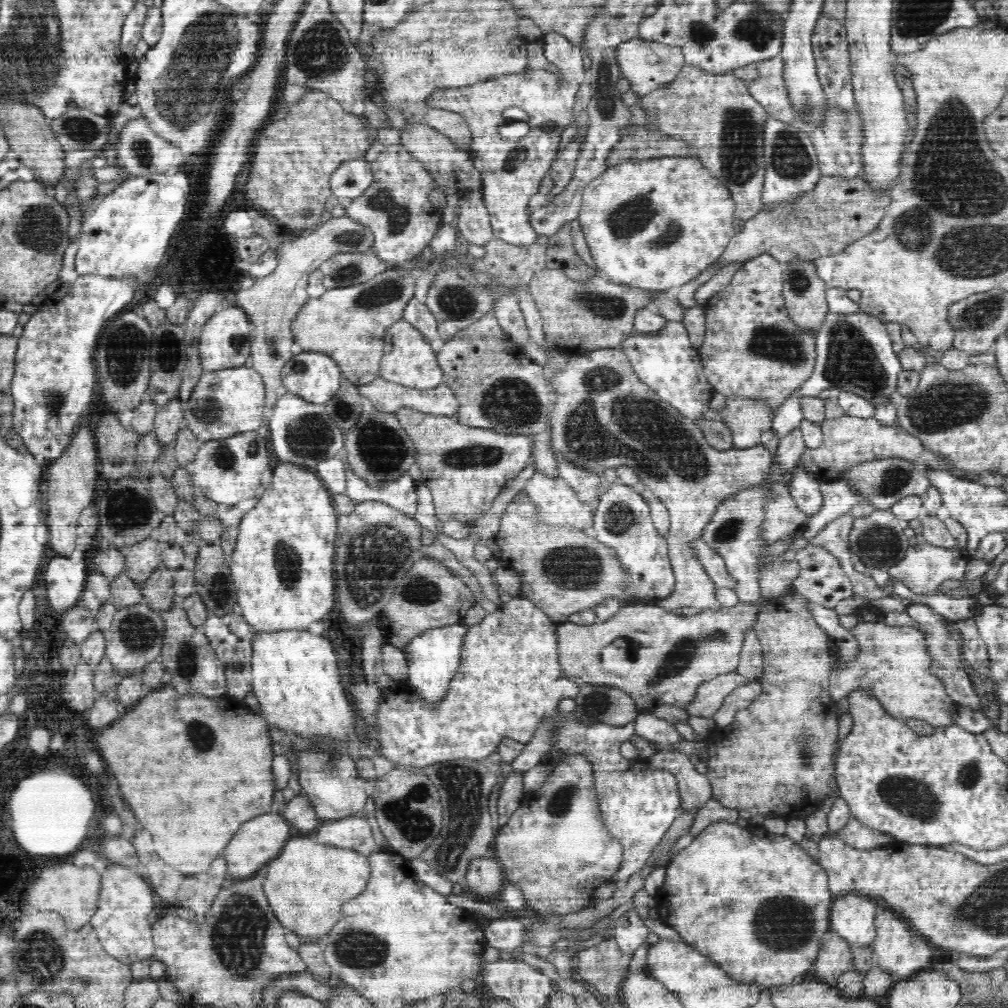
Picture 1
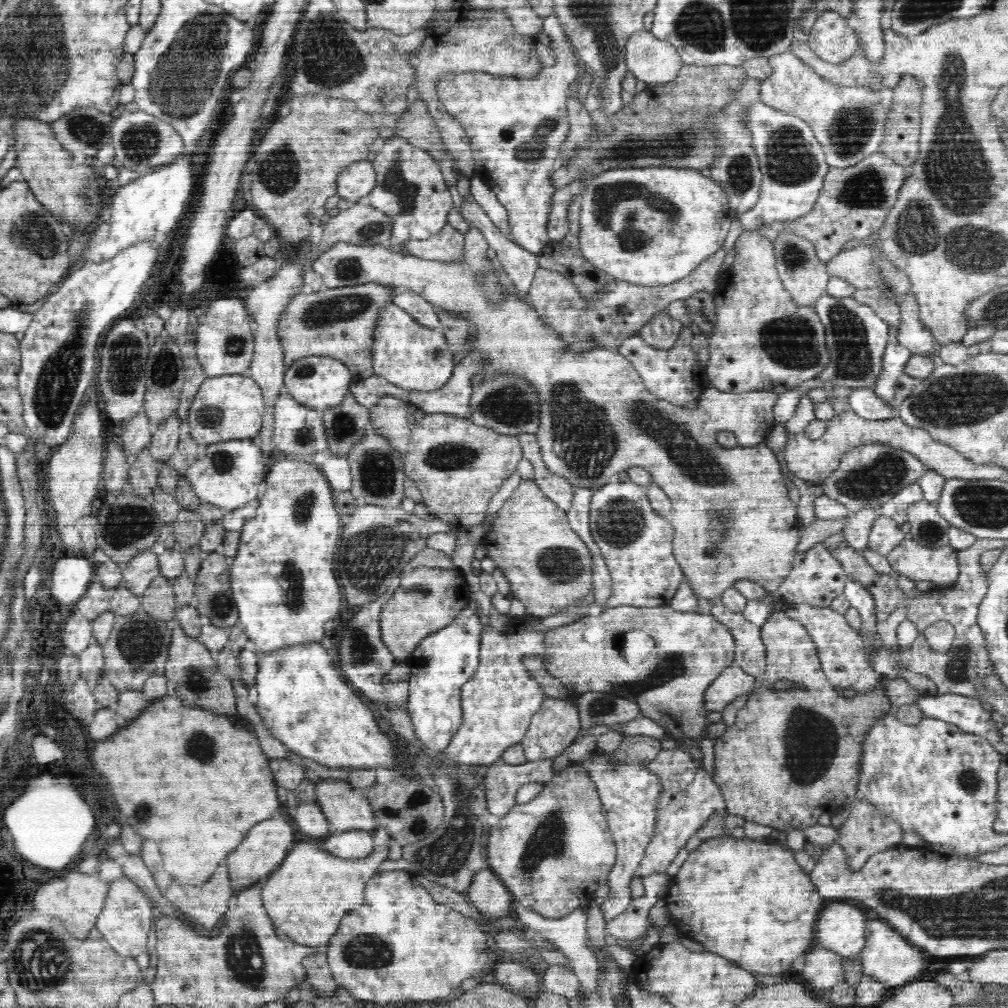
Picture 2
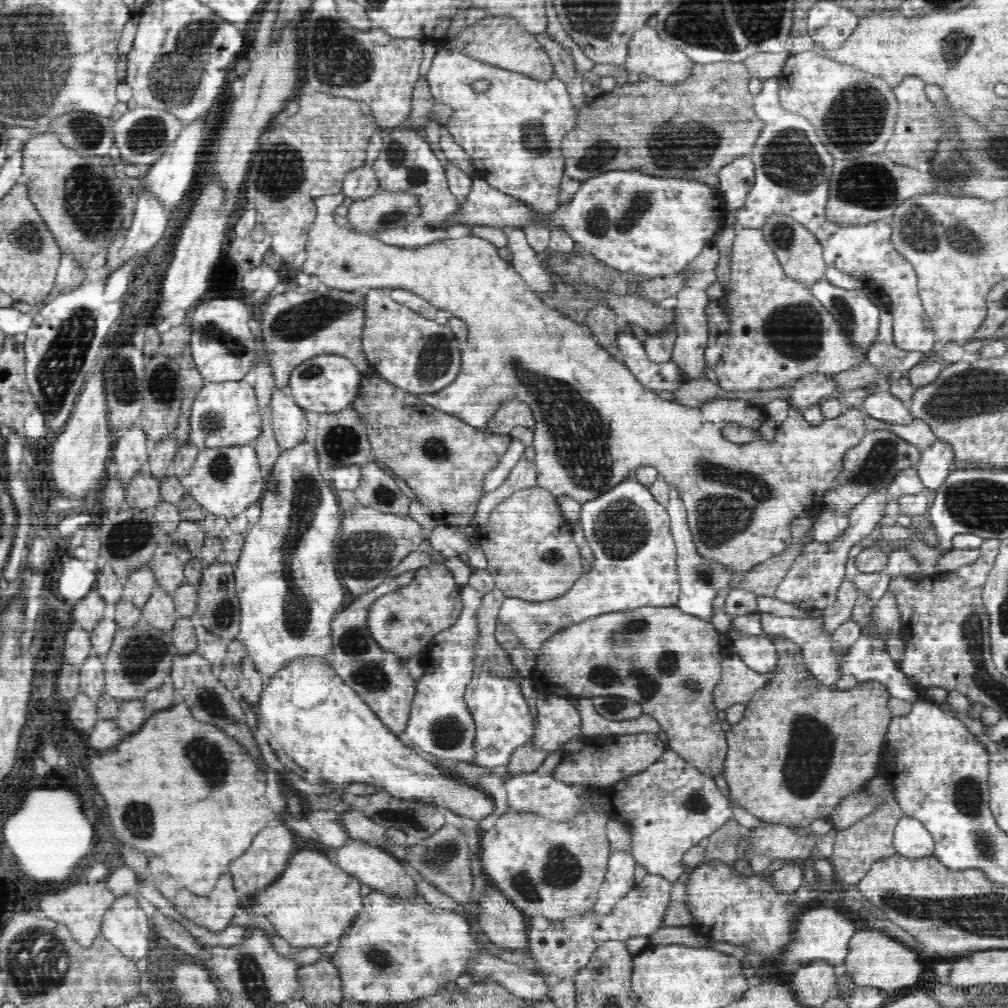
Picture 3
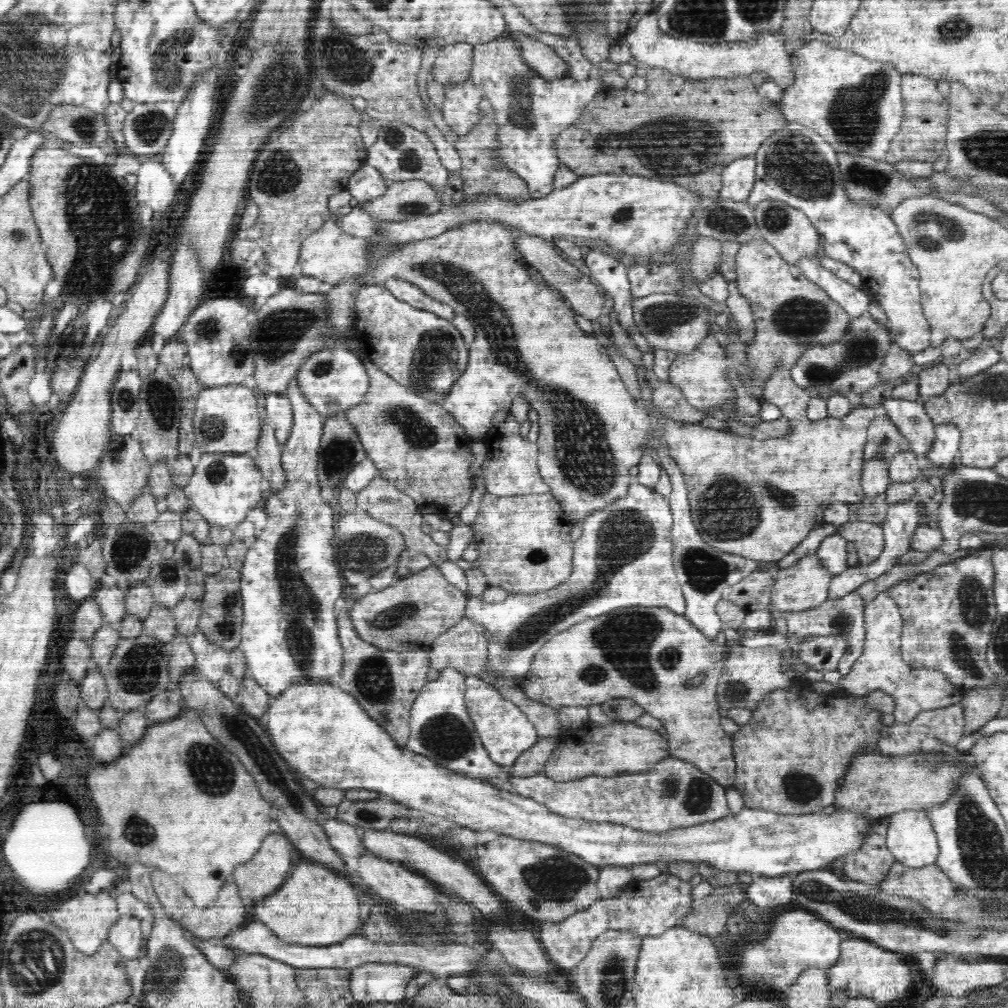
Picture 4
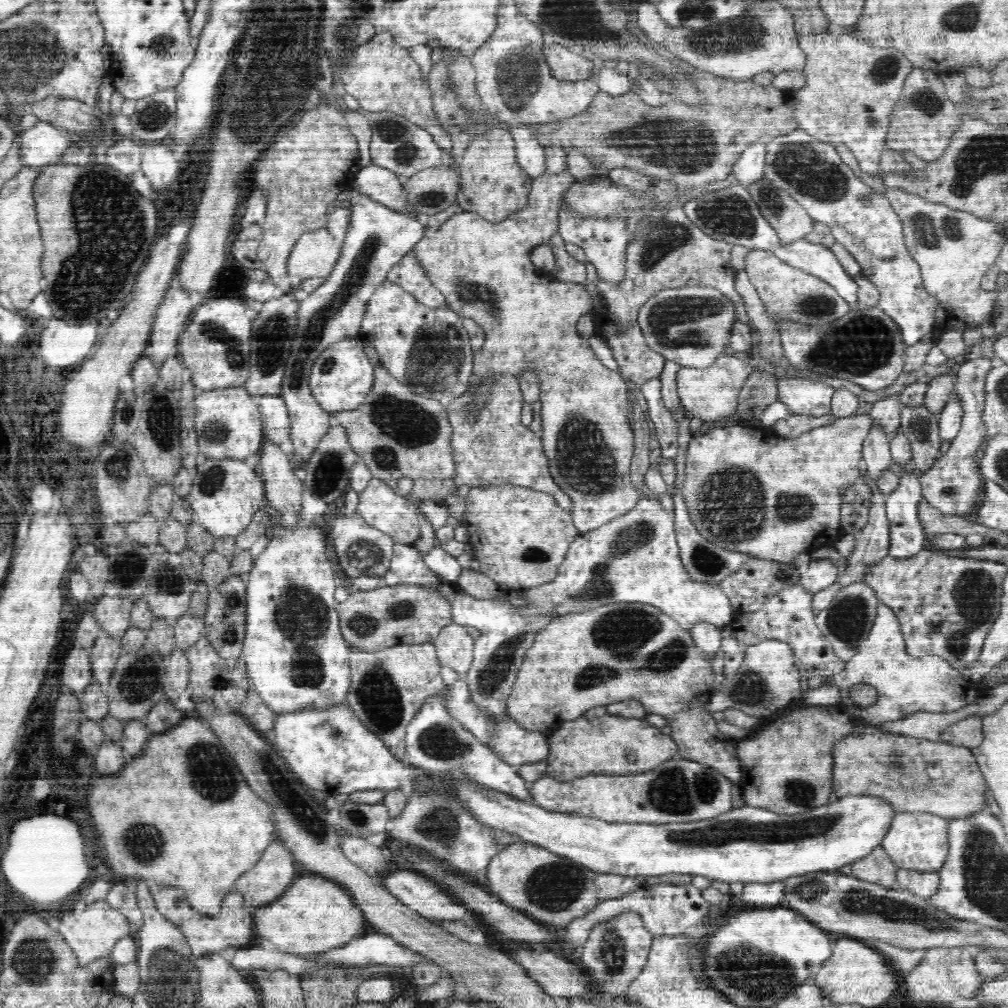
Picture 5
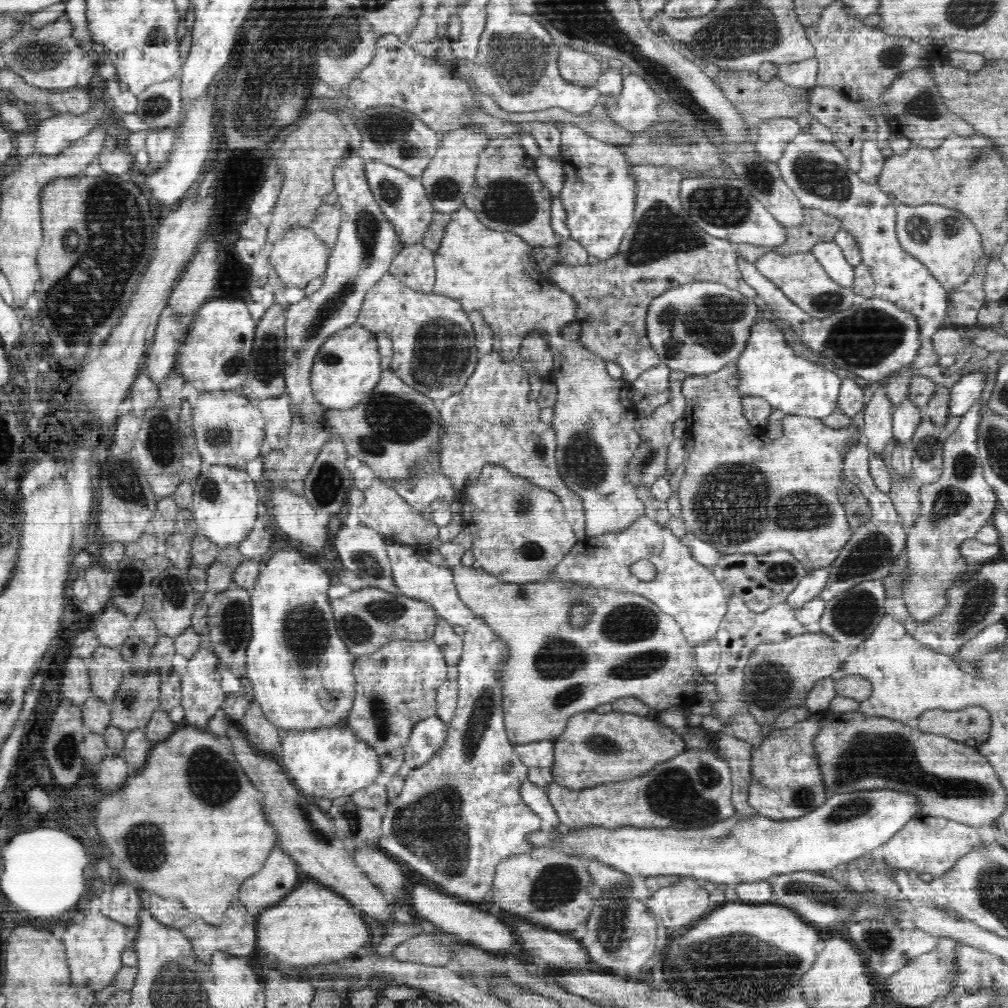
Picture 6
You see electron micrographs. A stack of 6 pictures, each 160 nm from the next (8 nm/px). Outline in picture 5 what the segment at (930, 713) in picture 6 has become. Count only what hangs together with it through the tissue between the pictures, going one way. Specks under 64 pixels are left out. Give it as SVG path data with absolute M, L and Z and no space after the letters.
M980 715L968 716L950 724L940 732L940 740L950 745L959 745L970 750L980 746L983 742L983 720Z

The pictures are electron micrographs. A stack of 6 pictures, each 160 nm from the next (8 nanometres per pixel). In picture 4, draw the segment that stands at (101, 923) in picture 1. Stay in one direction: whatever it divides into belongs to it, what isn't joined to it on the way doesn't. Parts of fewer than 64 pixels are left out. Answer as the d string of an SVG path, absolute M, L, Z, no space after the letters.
M124 914L107 934L109 944L128 961L141 960L143 957L144 938L140 922L141 919Z

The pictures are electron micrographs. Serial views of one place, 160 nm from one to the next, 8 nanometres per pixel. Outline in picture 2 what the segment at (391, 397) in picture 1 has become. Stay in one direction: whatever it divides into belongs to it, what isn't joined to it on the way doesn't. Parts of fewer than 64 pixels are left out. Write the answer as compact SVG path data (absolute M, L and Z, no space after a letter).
M471 225L471 229L464 234L464 253L461 254L461 260L447 262L442 260L426 260L420 258L419 256L410 255L404 253L401 250L392 250L388 245L385 244L348 244L340 240L332 246L332 248L325 249L324 252L320 252L320 256L314 260L312 268L314 272L323 279L323 284L325 288L342 288L349 286L356 286L360 284L382 284L386 287L406 287L419 294L422 298L426 299L432 304L438 305L446 311L452 311L454 315L466 315L468 317L468 322L472 324L473 330L472 335L472 352L468 352L468 356L464 356L460 362L453 368L453 373L451 379L436 391L405 391L403 388L396 386L395 384L389 383L388 380L378 376L376 374L369 376L366 380L360 382L354 382L350 388L349 392L352 396L366 408L372 410L373 406L376 405L376 400L380 400L380 396L396 396L404 402L417 406L420 410L427 412L428 414L445 413L446 415L454 415L463 419L468 418L471 412L470 399L472 393L474 392L474 380L476 378L488 379L495 378L496 375L508 375L514 376L520 379L524 379L524 382L528 382L529 386L532 386L532 390L536 391L538 399L540 399L540 426L536 432L536 439L538 439L538 444L540 445L542 459L544 459L545 467L548 468L552 475L556 475L560 478L564 478L569 481L569 484L573 487L584 487L590 488L591 490L597 491L598 489L606 486L611 481L614 481L616 476L624 471L628 471L631 467L642 467L646 471L650 472L652 475L652 483L660 486L664 493L668 496L668 499L672 502L672 507L674 515L670 516L670 521L672 527L674 527L674 540L672 540L672 545L674 549L672 551L673 556L679 564L679 568L683 572L685 579L688 581L692 592L698 597L698 599L710 600L714 603L711 608L711 616L714 617L718 622L722 623L732 636L734 636L735 642L735 656L733 664L739 666L744 672L760 678L764 671L766 670L766 649L763 640L761 639L761 628L748 622L746 617L744 617L739 612L731 612L728 610L721 602L721 594L727 589L733 586L733 582L739 578L748 579L758 583L762 588L765 588L768 593L772 593L774 590L778 590L778 586L784 582L784 578L790 574L792 570L792 562L794 562L794 556L797 553L797 545L799 544L800 532L799 532L799 517L797 517L797 505L791 502L788 496L788 490L786 490L786 484L782 480L782 474L780 474L780 464L778 464L778 458L772 454L770 448L764 448L762 443L760 443L760 448L762 450L756 450L756 446L736 446L734 448L724 448L717 443L716 433L718 431L728 431L730 428L730 422L740 418L740 416L750 416L750 408L752 410L773 410L773 406L777 401L778 394L772 391L750 391L745 393L727 393L718 390L712 386L709 386L697 401L697 408L690 409L682 406L674 406L666 400L658 398L650 392L640 375L636 372L636 369L632 366L632 363L625 357L622 356L619 351L611 351L610 349L603 349L602 347L595 347L587 352L582 352L582 354L562 354L562 348L566 346L566 340L563 340L559 336L558 332L547 324L546 320L543 320L539 316L539 313L535 311L535 307L528 304L527 301L520 300L512 294L507 294L504 290L502 292L502 297L500 302L488 301L486 293L483 292L483 279L487 276L498 276L498 265L495 260L490 260L486 256L486 250L488 250L488 243L486 237L476 228Z

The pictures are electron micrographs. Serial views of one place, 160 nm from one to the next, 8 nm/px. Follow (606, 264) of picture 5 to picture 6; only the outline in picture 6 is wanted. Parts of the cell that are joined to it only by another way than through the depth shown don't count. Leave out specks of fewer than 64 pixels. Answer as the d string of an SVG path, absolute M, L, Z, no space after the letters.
M558 124L561 132L560 161L564 171L561 203L565 210L568 238L577 240L599 260L616 256L625 232L633 223L635 180L629 171L634 165L616 144L604 143L572 124Z

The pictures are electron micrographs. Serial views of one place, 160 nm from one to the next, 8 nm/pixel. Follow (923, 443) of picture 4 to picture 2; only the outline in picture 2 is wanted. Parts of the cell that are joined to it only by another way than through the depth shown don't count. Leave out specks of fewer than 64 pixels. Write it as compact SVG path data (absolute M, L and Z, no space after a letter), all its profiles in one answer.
M854 389L849 394L849 403L851 410L866 420L886 420L897 416L896 406L887 404L871 389Z

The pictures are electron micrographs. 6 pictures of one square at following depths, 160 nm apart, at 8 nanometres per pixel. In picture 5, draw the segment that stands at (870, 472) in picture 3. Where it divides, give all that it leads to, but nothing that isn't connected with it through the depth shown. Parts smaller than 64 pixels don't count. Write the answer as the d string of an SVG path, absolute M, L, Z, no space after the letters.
M891 395L877 400L867 409L871 416L873 426L879 426L888 438L894 438L894 434L901 428L900 411L903 405L899 402L898 395Z

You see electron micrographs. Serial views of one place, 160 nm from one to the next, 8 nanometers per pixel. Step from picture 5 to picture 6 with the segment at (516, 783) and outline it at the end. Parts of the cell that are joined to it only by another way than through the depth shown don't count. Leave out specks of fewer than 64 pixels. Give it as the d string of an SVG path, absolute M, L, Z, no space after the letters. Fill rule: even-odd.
M438 715L428 717L415 724L404 746L405 760L399 770L399 775L406 778L414 768L420 768L432 756L441 750L444 740L448 736L448 724ZM526 779L522 787L519 788L519 793L524 804L527 804L543 820L543 828L547 829L561 825L556 809L552 806L544 788Z

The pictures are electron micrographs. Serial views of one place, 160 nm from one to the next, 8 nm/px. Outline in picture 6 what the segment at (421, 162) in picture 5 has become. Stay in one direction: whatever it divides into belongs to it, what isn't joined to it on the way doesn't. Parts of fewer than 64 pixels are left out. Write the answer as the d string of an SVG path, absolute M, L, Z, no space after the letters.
M382 104L365 110L352 108L352 114L356 116L356 127L361 133L363 155L399 168L408 176L419 177L440 146L441 134L432 131L419 117L402 108Z

